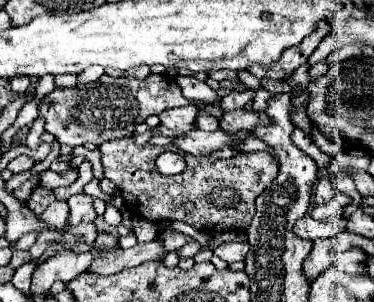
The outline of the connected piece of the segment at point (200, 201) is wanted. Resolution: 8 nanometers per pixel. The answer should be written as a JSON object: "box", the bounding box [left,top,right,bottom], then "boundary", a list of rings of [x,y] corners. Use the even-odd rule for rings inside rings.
{"box":[98,136,278,232],"boundary":[[[124,136],[100,144],[98,150],[102,152],[104,176],[116,184],[130,210],[136,212],[138,206],[138,216],[150,222],[184,220],[202,232],[246,232],[254,216],[256,196],[260,196],[278,174],[276,158],[266,152],[236,154],[226,160],[212,156],[184,156],[188,164],[184,172],[162,176],[154,164],[162,152],[160,146],[146,144],[140,148],[132,138]],[[184,200],[192,200],[196,208],[192,212],[182,212],[180,204]]]}

